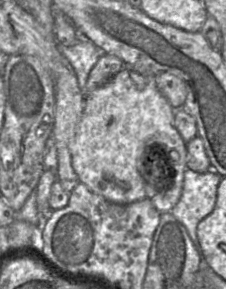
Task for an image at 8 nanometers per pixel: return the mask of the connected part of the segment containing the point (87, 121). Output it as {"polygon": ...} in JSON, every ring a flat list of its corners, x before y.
{"polygon":[[127,66,104,85,85,94,84,110,71,140,72,167,79,181,92,192,116,204,147,200,160,212,170,212,178,203,187,169,186,143,174,126,175,109,159,91,155,76]]}

